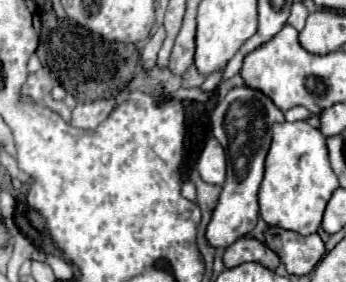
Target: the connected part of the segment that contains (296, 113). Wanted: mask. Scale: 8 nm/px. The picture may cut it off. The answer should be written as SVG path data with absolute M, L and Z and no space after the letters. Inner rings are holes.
M302 106L294 107L284 113L285 119L289 122L297 120L306 120L312 116L314 116L314 114Z

